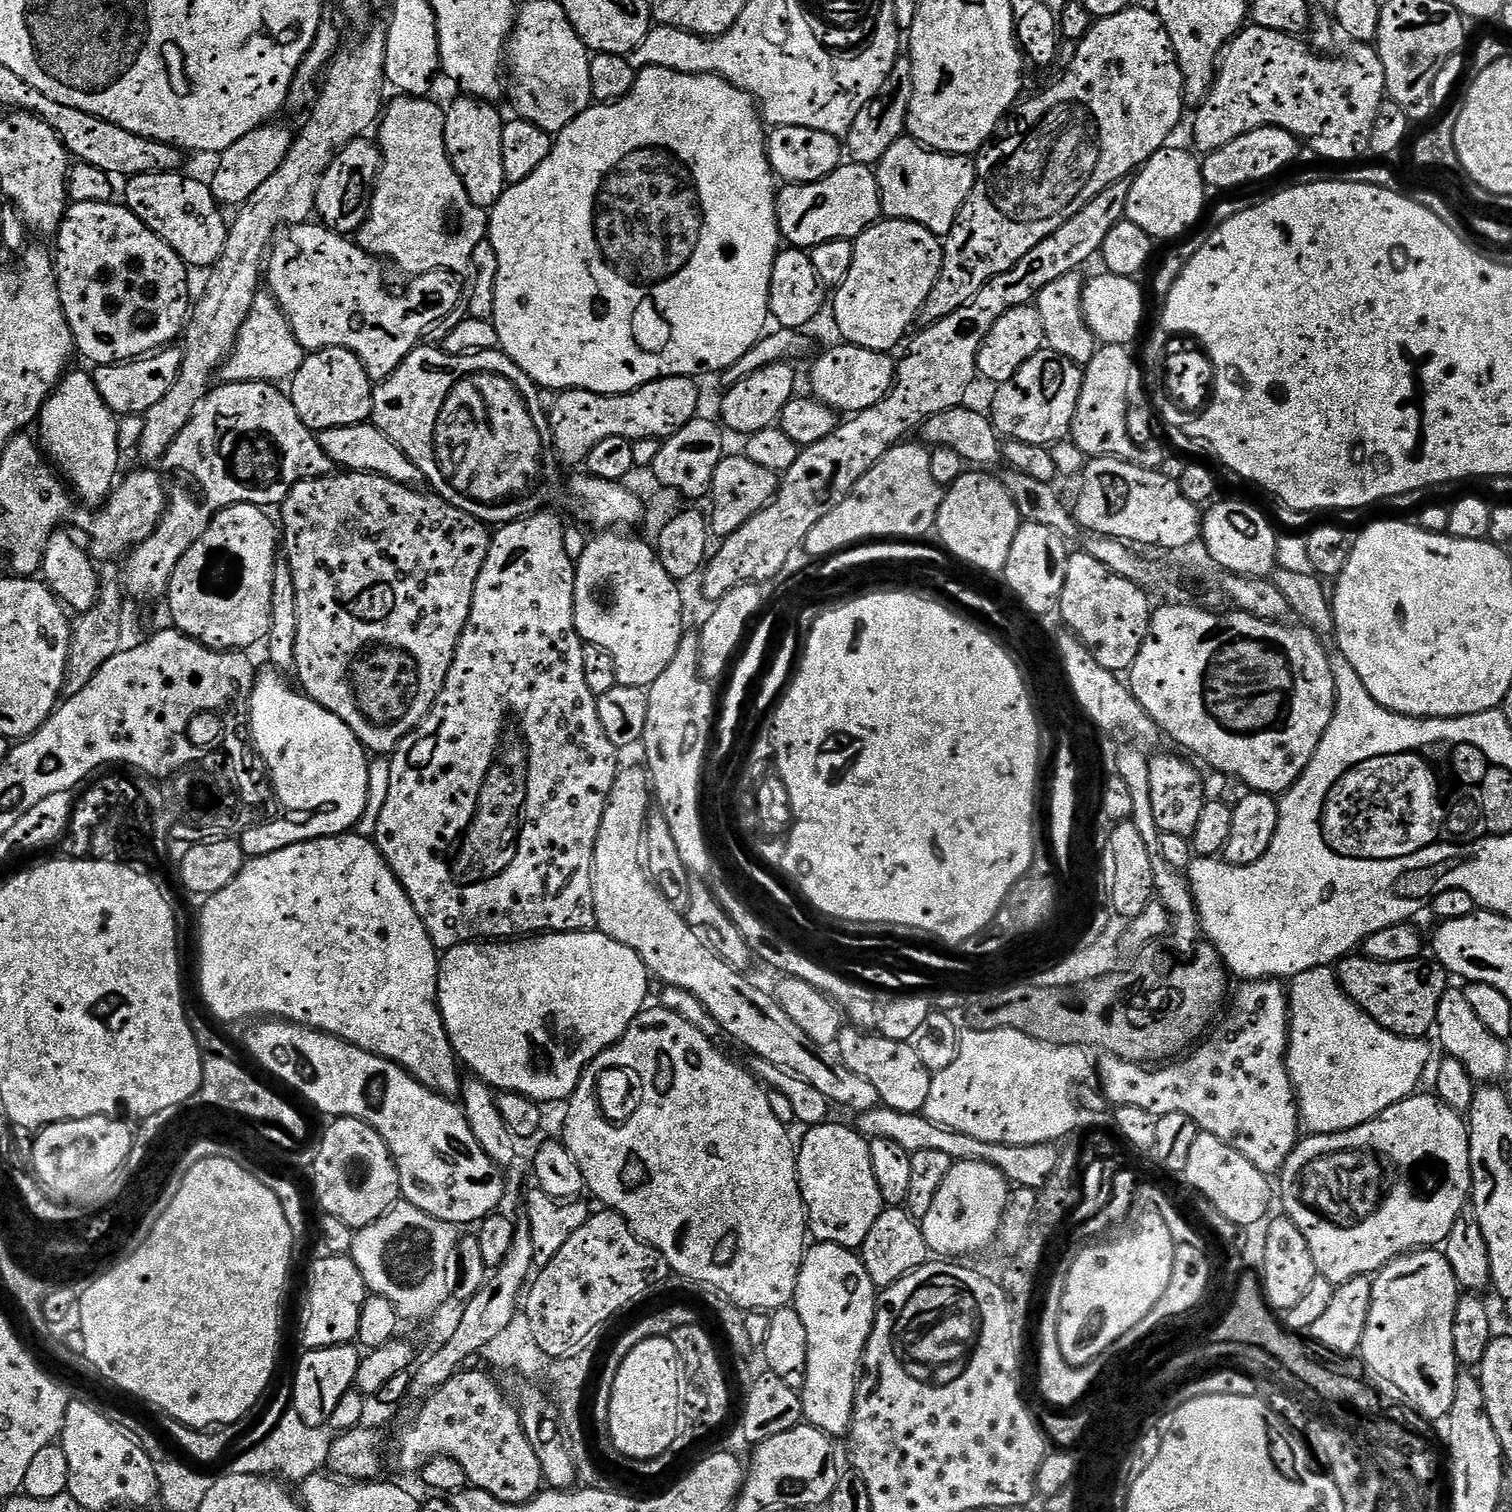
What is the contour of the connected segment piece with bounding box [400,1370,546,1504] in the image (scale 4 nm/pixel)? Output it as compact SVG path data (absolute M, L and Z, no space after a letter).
M461 1370L452 1376L448 1381L442 1385L441 1388L436 1389L431 1396L427 1397L423 1401L424 1404L416 1412L416 1417L405 1426L400 1432L400 1464L408 1472L419 1473L426 1465L430 1459L430 1453L428 1453L428 1448L432 1448L431 1455L433 1457L445 1456L450 1458L454 1462L458 1462L458 1466L462 1466L462 1470L466 1470L468 1475L468 1482L471 1487L481 1488L490 1493L494 1498L498 1498L502 1502L507 1504L525 1504L527 1500L532 1500L535 1496L542 1491L542 1485L545 1483L546 1477L544 1475L544 1467L540 1465L540 1459L538 1454L531 1448L530 1442L527 1440L527 1436L524 1433L523 1426L520 1423L520 1414L515 1407L512 1408L508 1405L508 1400L506 1397L500 1393L500 1388L487 1376L484 1372L468 1372L469 1370Z

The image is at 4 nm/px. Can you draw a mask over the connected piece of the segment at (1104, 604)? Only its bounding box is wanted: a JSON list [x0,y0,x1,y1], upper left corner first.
[1058,550,1154,674]

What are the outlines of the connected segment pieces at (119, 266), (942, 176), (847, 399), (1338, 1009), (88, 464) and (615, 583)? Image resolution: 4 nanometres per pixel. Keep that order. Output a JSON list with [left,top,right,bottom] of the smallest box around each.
[[54,202,190,365],[875,138,976,238],[811,342,897,414],[1287,967,1432,1136],[38,370,121,506],[574,530,686,689]]

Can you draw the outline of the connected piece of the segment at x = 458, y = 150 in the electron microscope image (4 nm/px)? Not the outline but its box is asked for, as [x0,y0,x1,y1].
[444,94,506,210]

